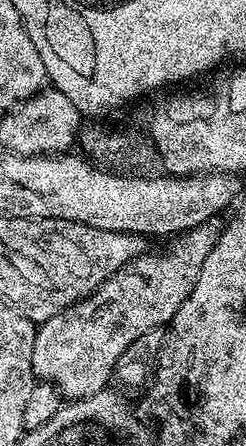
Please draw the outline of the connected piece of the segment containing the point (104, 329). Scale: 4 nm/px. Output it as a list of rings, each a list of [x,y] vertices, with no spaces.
[[[208,220],[189,232],[182,232],[176,237],[177,245],[166,256],[134,261],[131,270],[115,273],[84,300],[37,325],[35,350],[31,350],[34,377],[52,384],[69,402],[106,391],[114,379],[119,358],[123,358],[123,350],[139,334],[147,334],[152,328],[165,328],[179,306],[187,302],[222,229],[217,220]]]

